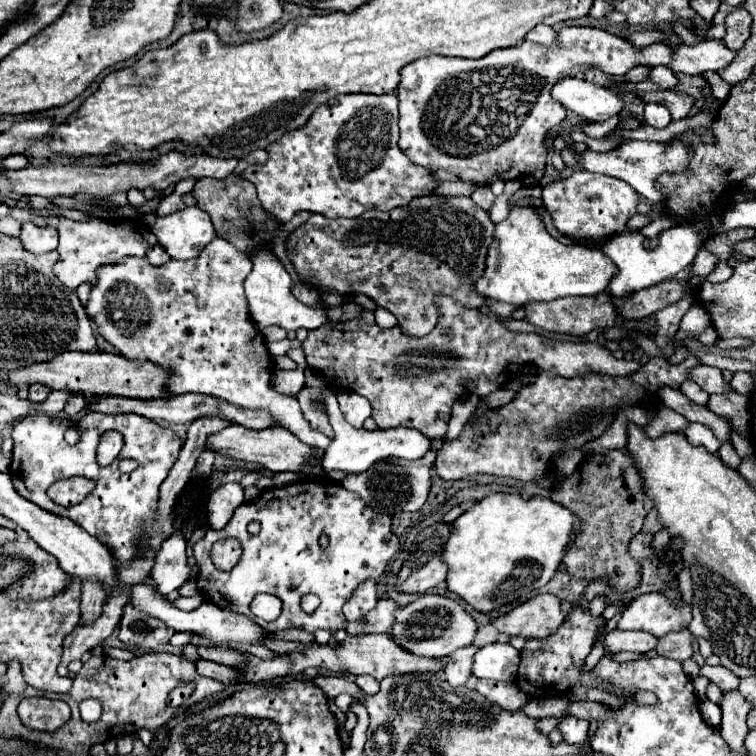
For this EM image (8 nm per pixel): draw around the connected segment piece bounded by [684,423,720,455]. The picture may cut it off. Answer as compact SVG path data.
M692 423L686 427L684 437L688 437L688 441L694 447L704 447L708 453L716 453L720 449L720 443L716 441L716 437L712 435L712 431L708 431L708 427L702 427L700 423Z

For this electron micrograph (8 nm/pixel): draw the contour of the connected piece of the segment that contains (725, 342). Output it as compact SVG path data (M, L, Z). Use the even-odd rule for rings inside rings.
M734 337L734 339L716 339L716 347L722 347L722 349L738 349L738 347L750 347L752 341L748 339L740 339L740 337Z

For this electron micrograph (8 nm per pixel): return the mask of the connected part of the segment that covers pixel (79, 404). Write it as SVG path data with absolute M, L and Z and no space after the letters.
M72 395L70 399L68 399L68 403L66 403L66 407L64 407L64 413L66 413L66 417L68 417L68 421L72 421L82 409L86 407L86 401L84 401L84 397L82 395Z

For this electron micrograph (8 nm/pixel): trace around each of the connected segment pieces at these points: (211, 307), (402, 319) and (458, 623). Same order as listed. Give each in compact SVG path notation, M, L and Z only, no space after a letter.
M218 237L200 253L196 259L170 259L160 267L152 267L146 257L130 257L126 263L100 267L98 283L92 287L86 307L88 317L120 355L136 363L152 361L168 371L168 393L202 393L228 403L266 409L302 443L324 451L330 439L308 427L296 397L280 395L270 385L272 361L264 339L256 343L260 331L250 319L244 297L250 257Z
M424 195L420 199L412 199L412 203L408 207L396 207L392 209L390 213L382 213L382 211L376 211L376 209L368 209L364 211L360 217L356 219L339 218L332 221L320 214L312 214L310 219L302 224L295 231L298 232L298 243L291 243L292 249L288 249L287 257L291 261L300 277L300 281L304 283L310 283L310 285L316 285L320 289L334 289L338 291L340 295L348 297L348 295L354 295L354 293L362 293L366 297L370 297L378 307L390 311L396 319L398 319L398 327L406 333L406 335L426 335L434 329L438 317L436 317L436 307L434 307L434 295L450 295L452 299L456 299L458 303L462 303L464 307L468 309L478 309L482 305L486 305L488 299L484 299L484 295L476 295L476 291L472 291L472 283L476 283L476 279L480 279L480 275L484 275L484 261L486 261L486 255L488 255L488 247L492 243L492 235L494 235L494 223L490 219L490 215L478 207L470 197L444 197L444 195Z
M422 595L410 605L396 611L390 635L396 637L396 643L412 655L442 659L460 647L472 645L476 635L476 623L456 601L440 595Z

